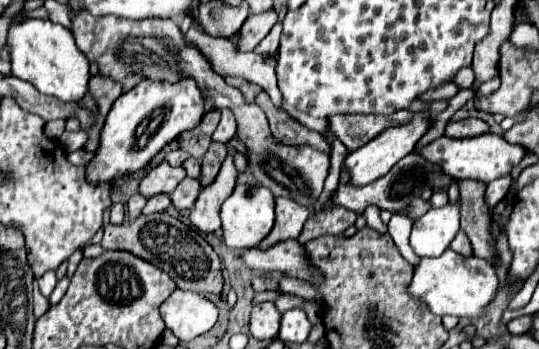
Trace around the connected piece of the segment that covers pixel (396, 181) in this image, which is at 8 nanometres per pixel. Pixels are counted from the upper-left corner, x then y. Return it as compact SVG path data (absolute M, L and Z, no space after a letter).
M409 153L399 163L395 163L387 175L383 175L381 179L377 179L369 185L363 185L363 187L351 187L347 183L347 171L343 167L337 197L335 197L333 205L343 205L357 213L363 213L363 209L367 205L377 205L379 209L389 209L389 211L401 211L405 205L409 205L409 201L413 201L413 197L421 197L421 193L425 189L441 191L441 189L449 189L455 183L459 183L459 181L455 177L449 177L447 173L441 173L439 165L425 161L425 157L421 157L419 153Z

